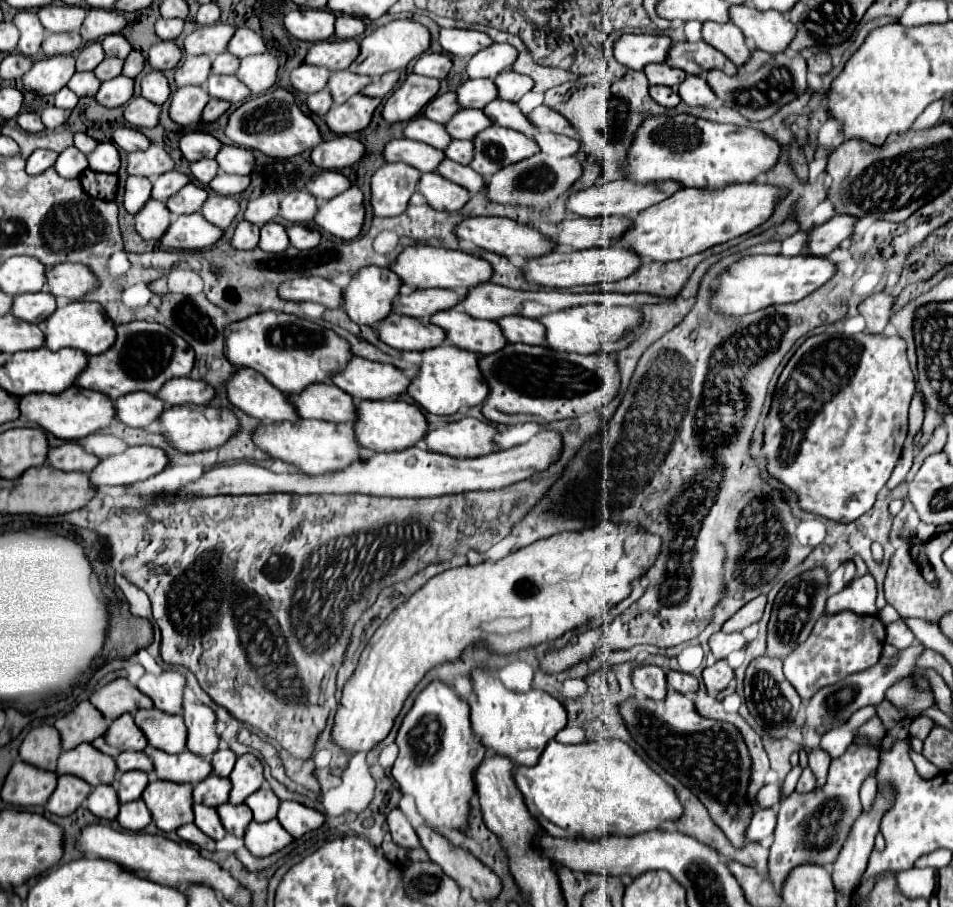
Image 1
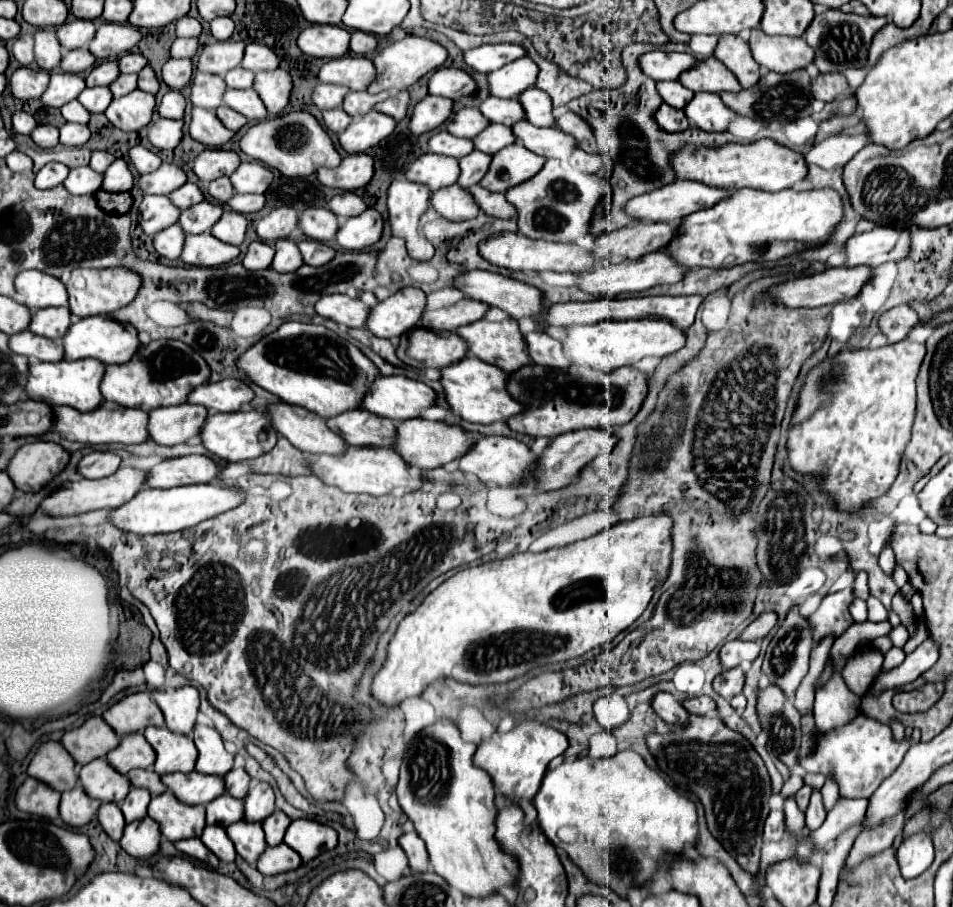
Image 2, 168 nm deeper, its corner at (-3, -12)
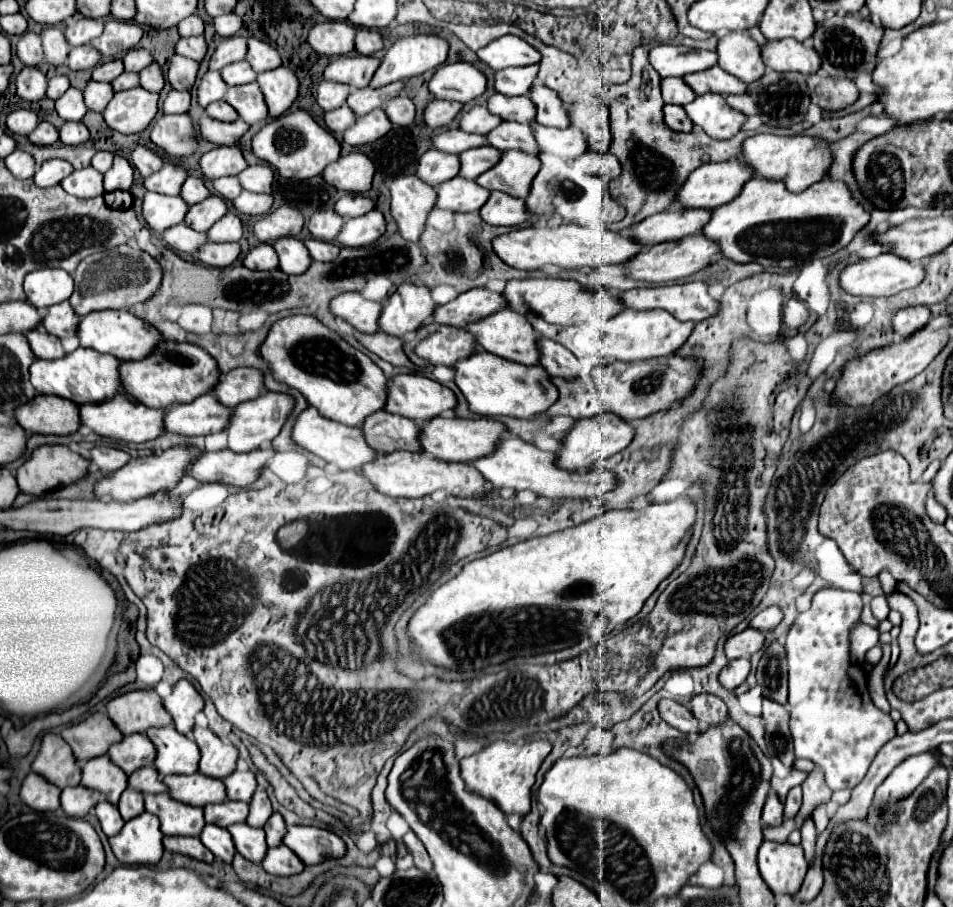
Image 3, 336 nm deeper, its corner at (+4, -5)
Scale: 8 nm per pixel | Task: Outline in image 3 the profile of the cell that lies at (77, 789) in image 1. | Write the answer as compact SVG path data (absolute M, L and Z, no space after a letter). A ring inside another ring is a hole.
M75 786L75 788L65 788L61 792L61 808L67 816L75 816L75 818L83 818L89 814L89 810L93 806L97 806L99 802L99 792L89 790L85 786Z

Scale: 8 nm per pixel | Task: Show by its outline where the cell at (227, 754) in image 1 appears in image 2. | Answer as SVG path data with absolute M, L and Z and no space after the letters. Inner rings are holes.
M232 769L224 775L224 783L226 783L226 791L232 797L244 799L244 795L248 793L248 787L250 787L250 775L244 769Z

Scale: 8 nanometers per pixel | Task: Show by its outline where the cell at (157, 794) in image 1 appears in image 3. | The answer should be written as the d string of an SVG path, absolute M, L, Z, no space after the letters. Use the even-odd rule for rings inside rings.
M147 794L145 810L159 818L161 832L167 836L199 836L205 826L203 808L173 800L169 794Z

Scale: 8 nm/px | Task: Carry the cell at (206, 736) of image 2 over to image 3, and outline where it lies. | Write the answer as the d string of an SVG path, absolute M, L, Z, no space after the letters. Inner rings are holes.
M195 726L193 728L195 742L201 750L199 772L211 778L225 778L237 768L237 748L233 744L223 744L209 728Z

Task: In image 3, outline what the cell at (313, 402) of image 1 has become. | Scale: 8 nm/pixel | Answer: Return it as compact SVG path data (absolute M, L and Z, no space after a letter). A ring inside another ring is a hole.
M379 410L365 420L363 432L367 444L371 448L377 448L377 452L385 452L385 454L397 450L421 452L421 444L419 444L421 428L409 418Z

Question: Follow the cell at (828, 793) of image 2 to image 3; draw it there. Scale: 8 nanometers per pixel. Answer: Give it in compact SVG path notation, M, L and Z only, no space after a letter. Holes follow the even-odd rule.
M819 806L819 808L813 812L813 822L815 823L815 828L817 828L817 836L823 834L823 830L825 830L827 824L829 824L829 816L827 816L825 806Z

